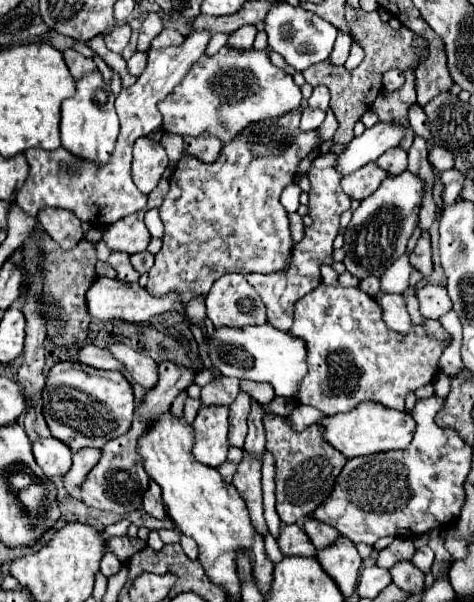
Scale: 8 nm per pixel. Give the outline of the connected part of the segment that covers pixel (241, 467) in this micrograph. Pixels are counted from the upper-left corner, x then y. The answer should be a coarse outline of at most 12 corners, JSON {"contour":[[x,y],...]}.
{"contour":[[245,454],[231,484],[259,534],[267,532],[261,460]]}

